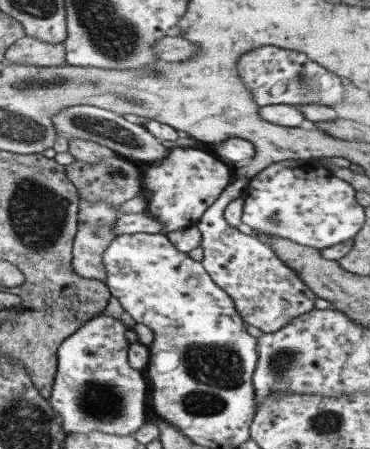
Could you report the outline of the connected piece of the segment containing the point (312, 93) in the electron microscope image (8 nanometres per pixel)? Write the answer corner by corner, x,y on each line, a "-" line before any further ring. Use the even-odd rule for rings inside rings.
264,46
242,53
236,59
238,76
248,88
252,102
259,106
284,104
308,105
308,103
338,105
343,100
340,77
326,71
321,65
304,57
304,53

